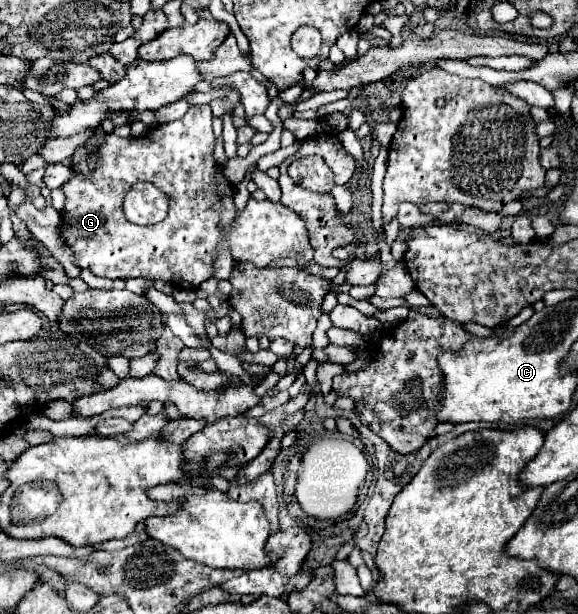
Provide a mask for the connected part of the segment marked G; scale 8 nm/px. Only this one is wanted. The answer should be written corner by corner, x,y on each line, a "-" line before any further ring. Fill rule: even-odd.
201,104
191,106
187,114
179,120
149,128
147,134
139,138
119,138
115,134
109,134
97,150
97,160
91,172
87,176
77,172
63,184
63,192
67,198
63,208
63,238
75,250
77,266
89,268
95,276
147,278
153,282
163,280
173,282
185,290
195,290
203,280
209,280
213,276
217,246
221,240
229,244
235,264
251,262
263,268
273,260
279,260
287,254
295,256
297,252
303,252
307,260
313,260
313,250
309,246
305,224
293,210
281,204
273,204
269,200
257,202
253,198
249,198
243,210
235,206
235,188
223,176
221,168
213,158
215,136
211,130
211,118
213,114
209,104
-
137,180
153,182
159,190
163,190
169,196
169,214
163,222
139,226
123,216
123,188
131,188

